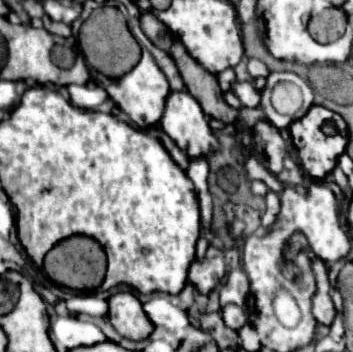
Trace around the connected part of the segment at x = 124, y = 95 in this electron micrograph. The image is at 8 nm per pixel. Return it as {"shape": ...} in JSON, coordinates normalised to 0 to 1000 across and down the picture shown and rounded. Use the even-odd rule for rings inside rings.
{"shape":[[[414,136],[402,148],[402,170],[368,205],[357,205],[351,216],[300,222],[283,205],[266,205],[266,227],[272,227],[278,244],[289,244],[306,261],[306,273],[340,301],[340,313],[351,313],[374,335],[374,347],[388,361],[419,364],[448,352],[448,341],[465,318],[465,284],[470,284],[482,250],[476,250],[476,227],[465,216],[465,205],[448,193],[448,182],[436,176],[431,153]]]}

